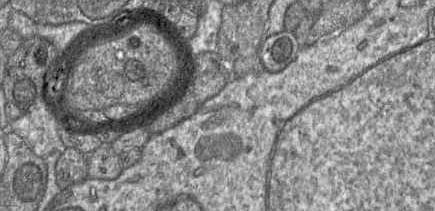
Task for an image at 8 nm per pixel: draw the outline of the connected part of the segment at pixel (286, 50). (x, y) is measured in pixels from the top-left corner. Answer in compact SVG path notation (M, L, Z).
M284 30L263 40L259 56L265 70L279 72L296 59L301 48L295 35Z

